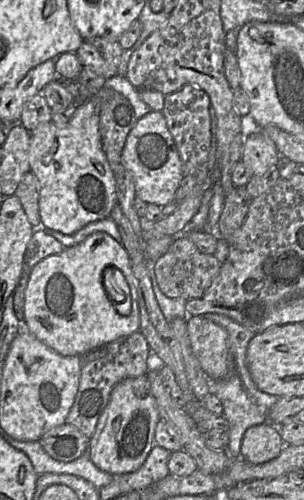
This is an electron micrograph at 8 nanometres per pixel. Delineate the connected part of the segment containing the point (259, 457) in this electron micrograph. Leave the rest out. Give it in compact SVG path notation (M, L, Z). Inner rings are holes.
M270 422L252 425L243 434L240 457L252 464L262 464L280 455L286 443Z

